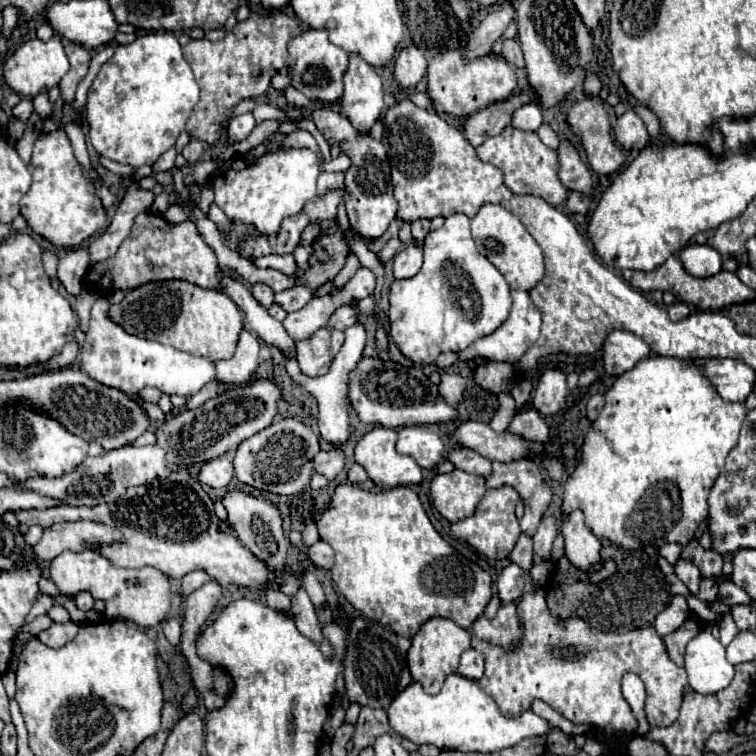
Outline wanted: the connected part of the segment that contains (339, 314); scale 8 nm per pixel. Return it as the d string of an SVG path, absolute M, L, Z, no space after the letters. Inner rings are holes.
M342 306L334 312L334 316L328 320L328 326L334 326L338 330L344 330L348 328L350 324L356 324L358 322L358 312L352 308L352 306Z

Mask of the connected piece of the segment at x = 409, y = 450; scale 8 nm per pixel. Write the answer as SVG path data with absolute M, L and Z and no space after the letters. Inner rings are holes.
M410 426L398 430L396 450L412 456L422 468L432 468L444 454L444 444L436 432L424 426Z

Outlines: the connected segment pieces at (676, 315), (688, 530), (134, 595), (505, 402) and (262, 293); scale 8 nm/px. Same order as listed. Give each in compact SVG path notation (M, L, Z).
M674 302L674 304L668 308L668 316L670 316L670 320L674 320L674 322L684 320L686 316L690 316L690 308L688 308L688 304L684 304L684 302Z
M662 356L640 360L636 368L618 376L606 392L606 406L584 438L582 462L564 484L562 512L582 510L588 528L598 538L604 536L626 550L644 544L664 546L666 542L686 546L708 516L708 492L724 468L728 452L736 446L746 412L742 402L724 402L694 362Z
M96 550L88 552L62 552L50 564L50 578L66 596L76 596L78 592L90 592L94 600L106 602L108 620L128 620L138 626L156 626L166 620L170 610L170 580L156 568L116 568L108 558Z
M500 392L497 395L499 408L494 414L494 418L490 420L490 428L496 432L506 432L506 428L510 426L516 412L516 403L510 392Z
M254 284L252 286L252 296L264 306L264 308L270 308L272 306L272 302L274 302L274 292L268 288L268 286L264 286L264 284Z

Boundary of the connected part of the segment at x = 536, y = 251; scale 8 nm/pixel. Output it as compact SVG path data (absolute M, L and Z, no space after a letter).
M484 204L480 212L472 218L472 238L476 242L476 248L482 256L486 256L506 278L508 286L514 290L530 290L534 288L542 276L544 276L544 258L542 250L532 240L532 234L508 212L506 208L498 204Z

